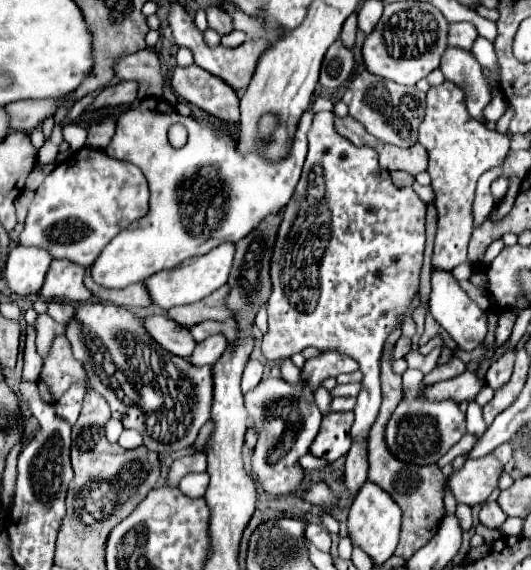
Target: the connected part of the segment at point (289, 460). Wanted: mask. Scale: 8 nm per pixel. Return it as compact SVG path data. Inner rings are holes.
M324 351L320 357L314 357L314 359L308 359L302 367L302 383L300 385L290 385L288 381L284 379L262 379L260 385L256 385L252 391L244 393L244 407L248 411L248 415L252 417L252 427L256 431L256 447L254 447L254 455L252 455L252 475L256 479L256 483L260 485L260 489L264 493L268 493L270 497L282 497L282 495L288 495L288 493L294 493L298 491L300 483L304 481L304 469L300 467L298 459L302 455L306 455L310 451L310 445L312 441L316 439L318 435L318 429L320 429L320 421L322 421L322 413L320 409L316 407L314 403L314 391L318 387L322 387L322 381L328 379L328 377L338 377L342 373L354 373L358 371L358 363L338 351Z

